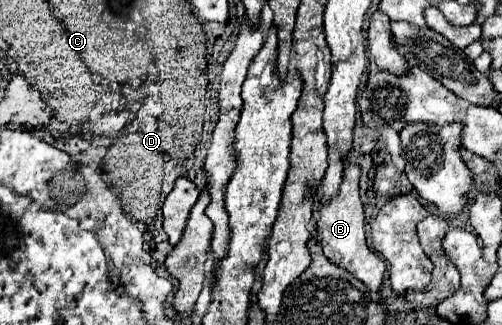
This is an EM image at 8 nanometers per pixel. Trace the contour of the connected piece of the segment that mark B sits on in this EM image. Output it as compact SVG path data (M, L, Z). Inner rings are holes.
M346 157L346 167L344 167L344 175L342 175L342 185L340 191L336 193L336 197L322 205L318 203L316 207L316 239L320 241L324 255L338 267L350 271L356 279L360 279L370 291L378 291L382 285L382 275L386 271L384 261L372 253L366 245L366 231L364 231L364 207L360 201L360 193L358 193L358 179L360 179L360 167L354 165L348 157Z

